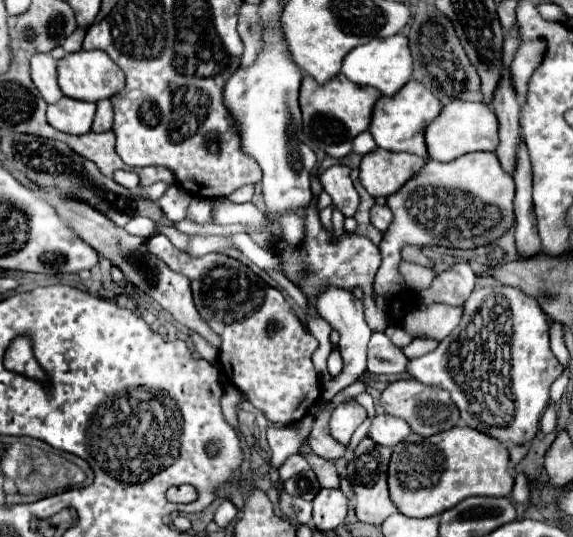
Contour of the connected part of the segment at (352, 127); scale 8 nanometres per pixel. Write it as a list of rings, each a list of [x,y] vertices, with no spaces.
[[[342,73],[322,85],[310,77],[304,77],[300,87],[300,107],[302,107],[302,127],[306,139],[318,149],[322,149],[326,155],[344,159],[346,155],[352,153],[354,137],[368,129],[374,103],[380,97],[382,93],[378,89],[354,85]]]

